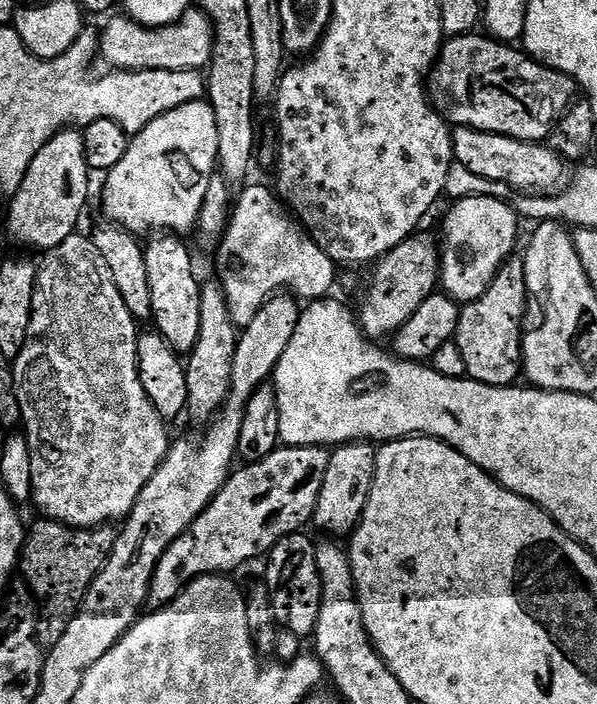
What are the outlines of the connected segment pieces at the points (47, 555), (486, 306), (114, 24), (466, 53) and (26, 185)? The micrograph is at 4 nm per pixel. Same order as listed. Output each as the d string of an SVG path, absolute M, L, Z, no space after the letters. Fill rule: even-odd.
M41 519L39 523L27 533L18 559L19 571L24 571L24 580L28 583L27 591L37 601L48 600L52 608L71 609L73 604L68 596L74 595L75 592L83 594L88 591L96 575L104 569L108 554L116 544L117 529L112 526L66 528L62 524L45 519Z
M513 254L496 271L494 282L488 284L486 294L461 307L454 343L464 363L467 379L489 384L492 388L507 388L519 381L516 379L521 379L522 325L526 320L528 298L523 259Z
M190 10L176 24L164 28L147 28L119 14L99 33L99 59L108 63L109 69L118 72L142 72L144 70L207 69L212 60L212 25L203 11Z
M487 34L478 35L445 39L436 63L426 76L432 107L452 126L496 132L515 140L547 141L552 128L577 99L576 81L547 68L523 51L515 52L511 43L501 43Z
M65 130L59 132L54 138L48 140L46 146L42 146L42 150L38 150L38 154L34 154L34 162L30 162L30 166L26 170L26 174L20 183L20 189L17 192L11 193L10 200L12 205L8 208L8 236L16 244L21 244L24 248L37 248L40 254L48 251L48 249L58 246L62 242L66 242L66 238L70 238L77 231L76 228L80 224L80 215L84 212L84 207L88 204L88 176L90 177L90 169L87 162L84 160L84 137L79 131Z

